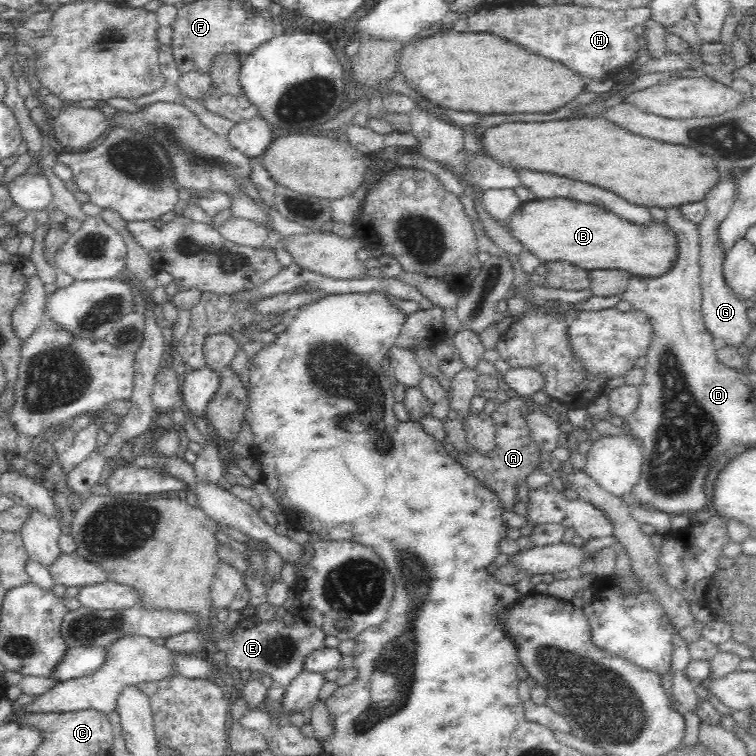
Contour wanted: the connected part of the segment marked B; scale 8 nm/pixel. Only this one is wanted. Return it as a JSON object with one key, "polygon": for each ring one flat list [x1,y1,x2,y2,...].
{"polygon":[[568,198,527,201,512,216,510,233,522,245,534,251,541,262,546,259,564,259,588,270,618,269,638,278,660,278,674,269,680,260,681,239,668,221,650,219,639,223,632,222,610,212,606,207,596,206,596,203,568,200]]}

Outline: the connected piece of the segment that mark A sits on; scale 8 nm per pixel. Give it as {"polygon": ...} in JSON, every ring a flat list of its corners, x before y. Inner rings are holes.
{"polygon":[[509,394,508,400,496,404,496,410,491,413,494,440,492,448,479,450,467,442,466,450,458,450,454,442,446,435,442,444,444,449,454,459,462,463,471,474,478,476,487,483,487,486,496,490,502,502,504,511,514,512,520,504,520,486,527,484,527,478,536,470,543,470,543,452,539,444,533,440,531,428,528,426,528,416,534,412,543,411,543,407,531,398,522,395],[518,486,518,490,516,489]]}

